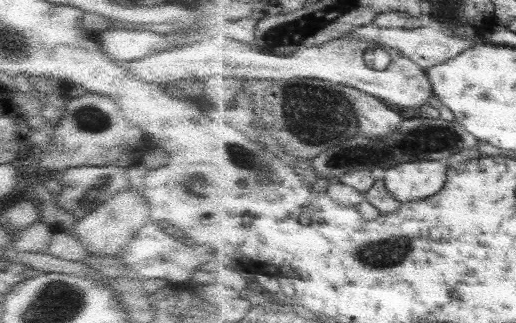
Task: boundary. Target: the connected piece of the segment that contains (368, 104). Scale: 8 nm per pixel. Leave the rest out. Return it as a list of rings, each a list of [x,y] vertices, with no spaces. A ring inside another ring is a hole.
[[[343,84],[335,85],[350,98],[363,133],[369,137],[385,137],[397,131],[405,121],[385,100],[370,93]]]

